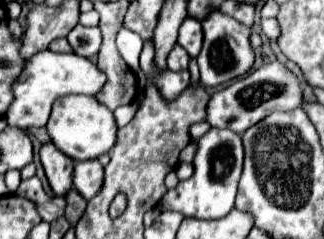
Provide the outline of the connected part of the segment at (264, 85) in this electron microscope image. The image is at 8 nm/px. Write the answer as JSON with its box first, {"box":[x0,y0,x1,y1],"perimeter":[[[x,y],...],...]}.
{"box":[205,62,303,134],"perimeter":[[[271,62],[253,70],[249,76],[233,82],[221,92],[215,92],[209,98],[205,120],[215,128],[233,128],[233,132],[243,134],[247,128],[261,122],[265,116],[273,112],[291,112],[301,104],[303,104],[301,78],[293,74],[285,64]]]}

